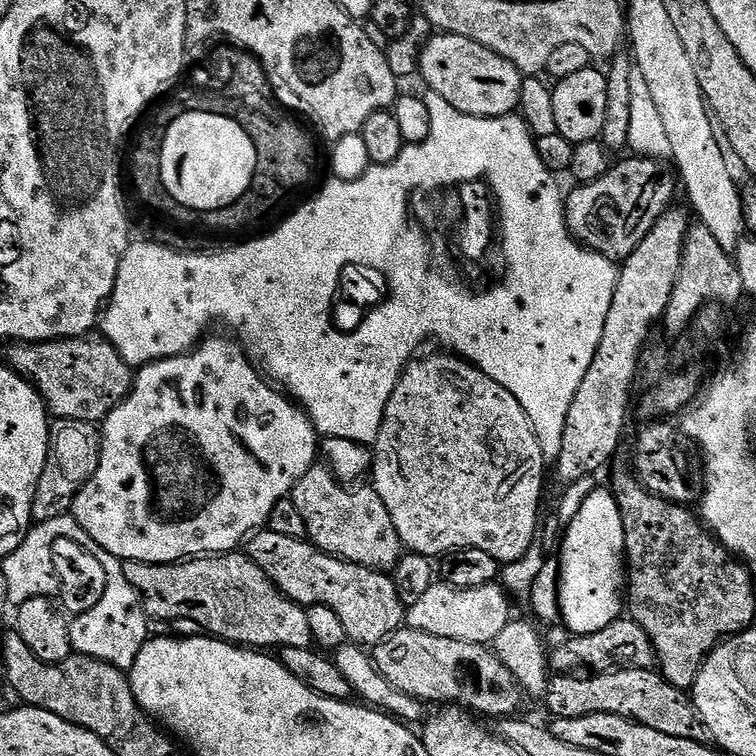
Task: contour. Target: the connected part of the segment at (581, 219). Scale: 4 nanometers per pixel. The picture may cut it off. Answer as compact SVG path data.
M631 159L613 163L602 178L576 186L572 193L567 193L564 202L564 217L572 237L588 251L602 254L613 262L623 262L638 250L642 238L650 234L658 218L673 203L672 195L678 192L677 177L667 163Z

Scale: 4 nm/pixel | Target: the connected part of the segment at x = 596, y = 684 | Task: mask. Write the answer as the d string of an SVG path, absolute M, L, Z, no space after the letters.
M618 668L599 674L556 674L549 679L546 701L555 718L586 718L586 714L618 714L642 726L662 730L673 738L704 740L706 729L691 695L670 686L659 671L651 668Z

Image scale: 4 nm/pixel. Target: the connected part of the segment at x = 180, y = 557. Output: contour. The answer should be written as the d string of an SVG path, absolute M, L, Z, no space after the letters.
M227 335L211 336L201 339L192 351L184 353L183 356L171 356L143 365L135 373L128 397L102 422L98 470L94 470L94 478L90 478L90 482L86 482L86 486L82 486L82 490L76 495L70 515L78 522L78 526L82 526L82 530L86 530L86 534L90 534L90 538L94 538L94 542L98 542L98 546L102 546L102 550L114 554L122 561L174 564L189 558L237 551L249 537L267 525L270 510L274 510L278 502L289 499L296 484L317 463L318 433L308 419L307 412L289 399L279 387L265 379L247 351L235 339Z

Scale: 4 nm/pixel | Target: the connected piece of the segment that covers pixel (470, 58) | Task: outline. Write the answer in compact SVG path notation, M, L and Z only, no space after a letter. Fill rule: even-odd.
M433 35L427 46L420 51L419 75L424 75L428 92L436 92L454 110L474 118L498 118L511 116L520 107L522 88L526 79L524 73L514 66L502 54L494 54L494 50L486 50L486 46L478 46L478 42L470 42L470 38Z

